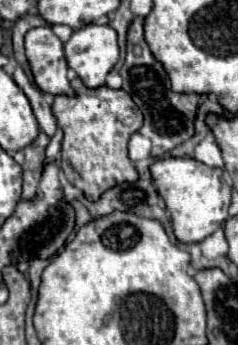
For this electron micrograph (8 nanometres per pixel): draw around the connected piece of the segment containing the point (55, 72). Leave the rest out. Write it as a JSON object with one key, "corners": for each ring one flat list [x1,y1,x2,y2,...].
{"corners":[[49,25,35,27,25,35,25,53,31,65,33,79,43,93,75,97,75,91,67,79,69,67,63,43]]}

